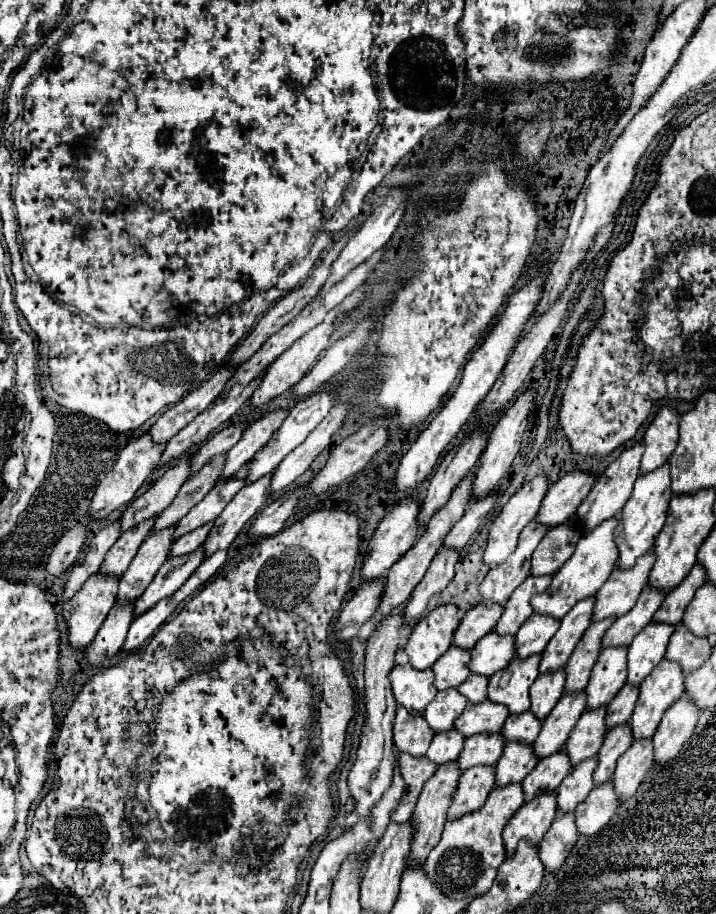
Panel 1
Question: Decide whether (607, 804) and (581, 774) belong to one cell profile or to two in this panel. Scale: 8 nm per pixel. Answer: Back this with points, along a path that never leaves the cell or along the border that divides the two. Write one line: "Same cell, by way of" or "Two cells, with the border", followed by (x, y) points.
Two cells, with the border (574, 812), (575, 808), (585, 800), (596, 785)

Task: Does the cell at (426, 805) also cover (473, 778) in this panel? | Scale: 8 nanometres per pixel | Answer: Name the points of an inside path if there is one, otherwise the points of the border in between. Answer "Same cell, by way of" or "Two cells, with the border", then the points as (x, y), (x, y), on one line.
Two cells, with the border (448, 819), (448, 809), (451, 807), (452, 797), (455, 793), (456, 785), (459, 785), (459, 780), (462, 771)

